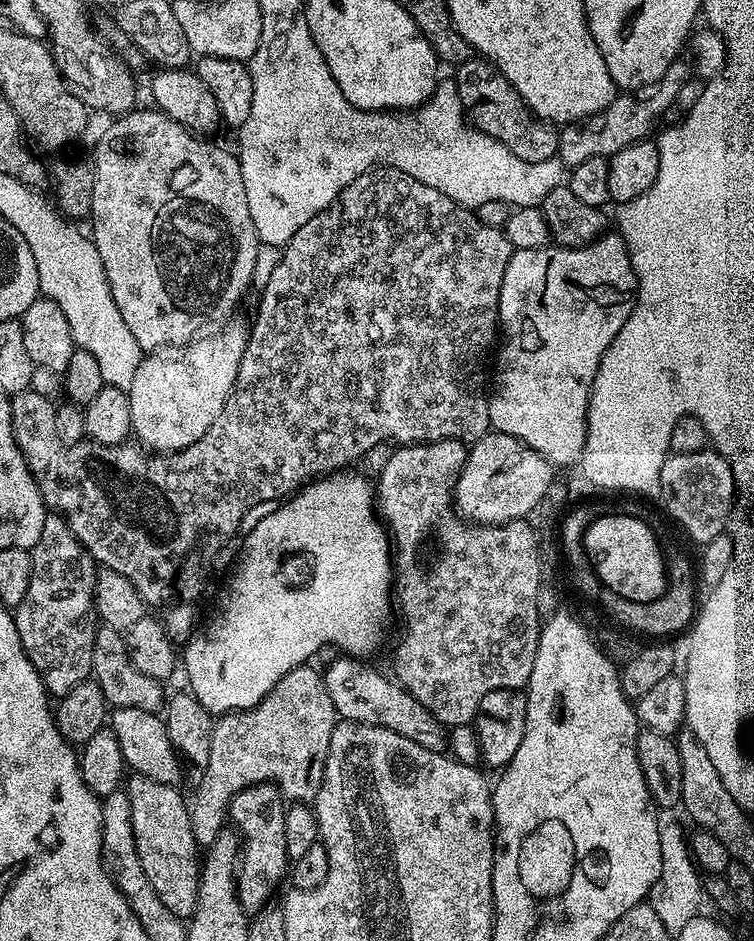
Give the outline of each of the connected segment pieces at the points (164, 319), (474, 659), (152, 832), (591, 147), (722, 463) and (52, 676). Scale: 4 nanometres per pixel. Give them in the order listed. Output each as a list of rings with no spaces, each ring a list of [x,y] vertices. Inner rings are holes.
[[[159,110],[140,111],[125,112],[123,116],[113,119],[111,121],[113,124],[101,134],[100,141],[96,144],[96,160],[94,159],[96,177],[90,213],[90,221],[92,220],[90,239],[96,245],[98,258],[102,258],[110,294],[114,298],[114,306],[118,306],[118,314],[122,314],[122,322],[126,322],[130,334],[134,334],[134,342],[138,342],[140,349],[151,354],[169,346],[180,346],[191,341],[197,333],[204,330],[199,328],[204,328],[215,320],[227,321],[235,313],[232,311],[235,310],[236,303],[243,298],[244,291],[247,290],[248,283],[256,272],[256,251],[261,251],[262,245],[256,239],[254,218],[250,218],[250,206],[246,206],[246,186],[242,182],[239,159],[233,153],[231,156],[230,153],[208,144],[212,142],[189,132]]]
[[[436,440],[433,444],[406,444],[395,449],[396,453],[389,458],[384,464],[384,469],[380,472],[380,481],[377,479],[374,484],[374,503],[378,509],[378,516],[381,521],[390,529],[391,539],[394,541],[394,600],[398,605],[398,616],[400,614],[401,618],[404,619],[404,625],[400,628],[400,641],[396,644],[396,649],[392,652],[392,668],[396,673],[394,673],[395,679],[398,681],[401,688],[405,692],[408,692],[417,700],[422,702],[422,706],[426,706],[426,710],[430,710],[430,714],[434,714],[434,718],[440,721],[441,724],[445,726],[453,726],[457,724],[467,724],[471,725],[476,719],[476,711],[478,706],[482,702],[482,698],[486,698],[486,694],[490,694],[490,690],[495,688],[514,688],[517,690],[523,689],[527,685],[528,679],[530,678],[530,670],[534,670],[534,658],[538,654],[538,642],[540,641],[540,629],[542,623],[538,616],[537,609],[537,591],[538,586],[542,579],[542,573],[540,573],[540,556],[536,553],[536,539],[538,539],[538,533],[529,524],[527,519],[508,521],[505,524],[477,524],[471,522],[465,522],[463,519],[457,518],[453,512],[453,492],[456,488],[456,483],[459,480],[459,474],[462,469],[464,469],[464,459],[468,457],[468,448],[466,447],[465,441],[463,440]],[[436,528],[436,540],[440,543],[440,553],[436,556],[436,565],[433,568],[428,568],[423,572],[420,569],[420,564],[416,561],[416,555],[420,552],[420,543],[427,538]]]
[[[139,774],[131,778],[132,781],[127,781],[128,788],[126,784],[126,795],[132,811],[132,837],[136,843],[136,853],[144,871],[144,878],[149,888],[175,916],[191,917],[200,889],[202,856],[192,833],[189,805],[172,784],[145,780]]]
[[[691,63],[671,64],[663,78],[654,86],[656,96],[620,94],[598,115],[588,116],[584,120],[573,120],[571,124],[563,125],[558,132],[560,138],[556,147],[558,159],[564,163],[565,169],[571,170],[574,166],[578,166],[578,162],[586,162],[586,158],[598,158],[599,156],[610,158],[615,152],[626,146],[649,139],[653,135],[652,127],[655,126],[660,112],[666,111],[679,98],[680,91],[687,86],[691,76],[692,78],[694,76],[694,68]]]
[[[705,447],[700,452],[673,453],[664,457],[660,471],[660,490],[663,511],[685,533],[692,535],[697,546],[703,546],[726,532],[728,516],[732,513],[732,502],[736,499],[734,474],[726,457]]]
[[[59,514],[45,515],[42,534],[38,534],[38,542],[30,551],[30,586],[26,598],[15,605],[14,619],[24,653],[40,671],[44,691],[49,697],[59,698],[89,679],[92,670],[92,651],[98,631],[94,615],[98,568]]]

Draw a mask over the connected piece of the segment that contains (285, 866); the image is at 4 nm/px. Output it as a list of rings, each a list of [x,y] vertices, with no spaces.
[[[271,782],[252,784],[232,798],[227,815],[232,816],[235,831],[242,837],[242,855],[238,861],[236,891],[241,905],[248,910],[259,910],[269,903],[272,891],[280,879],[290,872],[290,859],[286,850],[286,801],[280,789]]]

